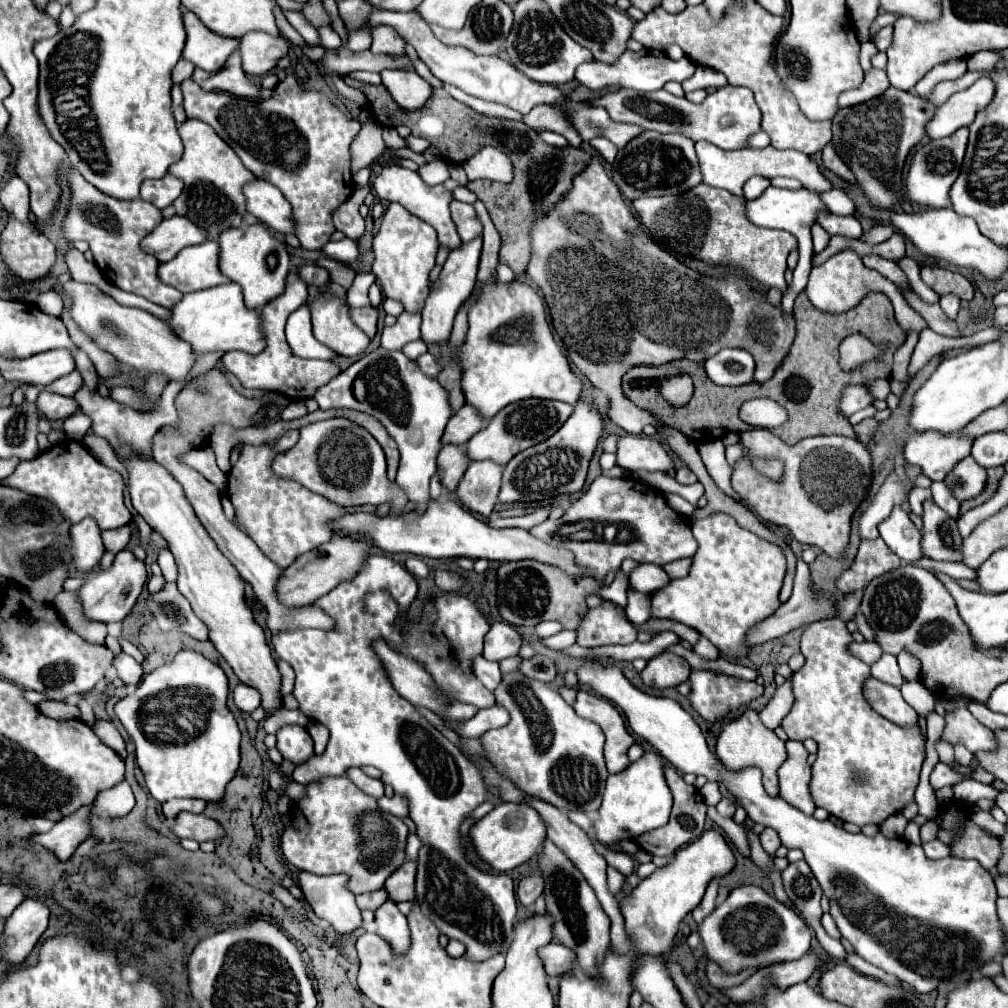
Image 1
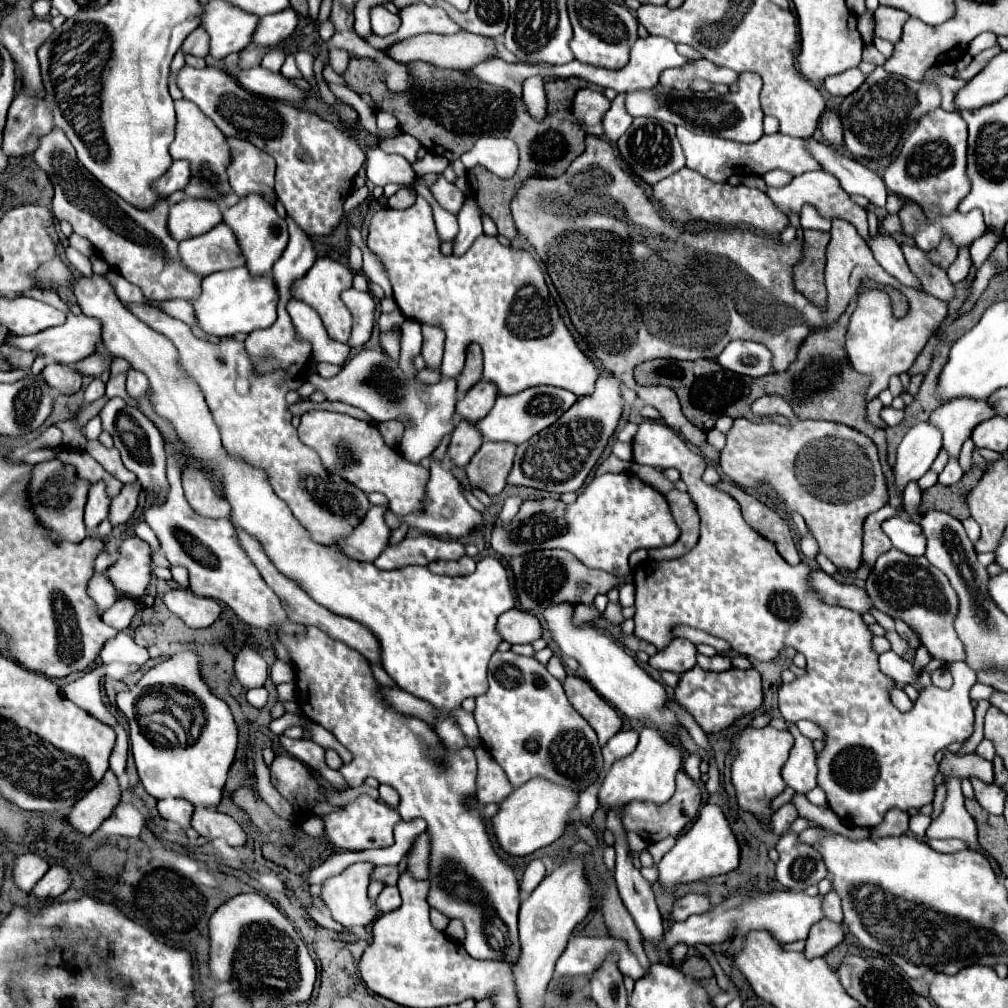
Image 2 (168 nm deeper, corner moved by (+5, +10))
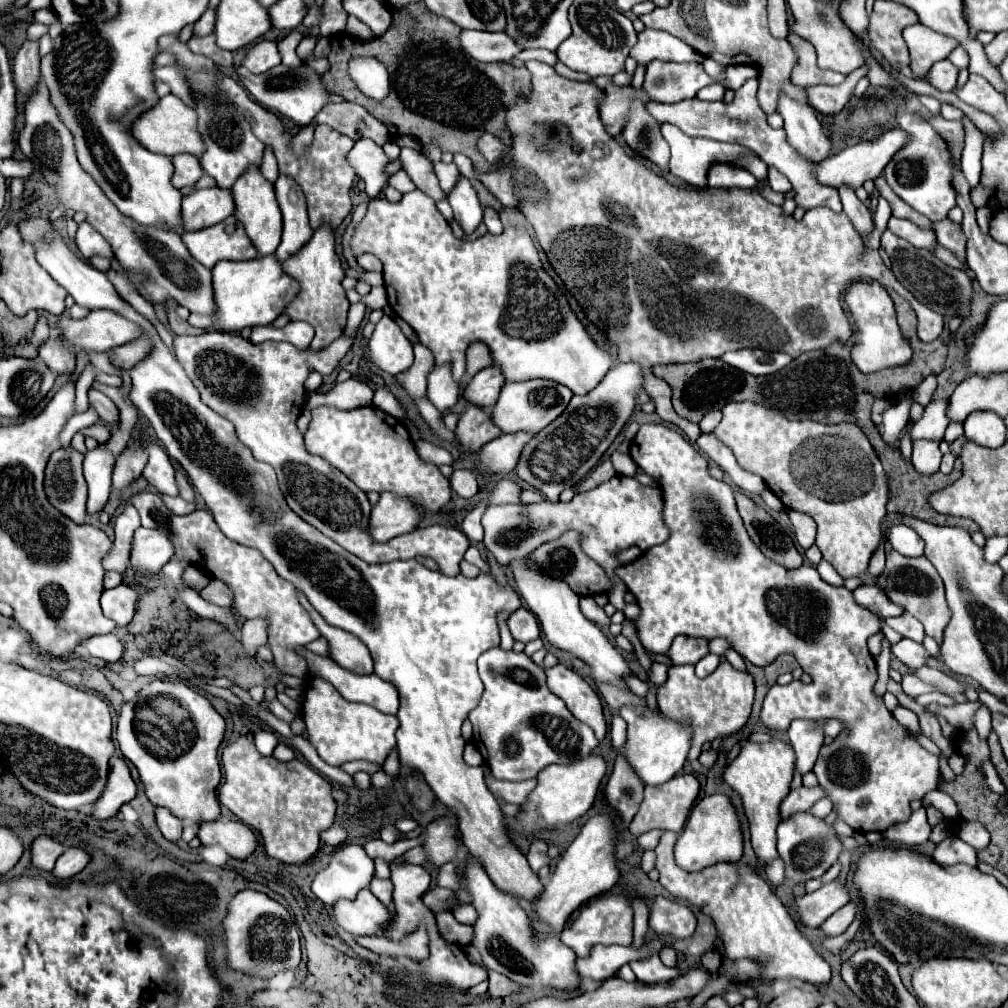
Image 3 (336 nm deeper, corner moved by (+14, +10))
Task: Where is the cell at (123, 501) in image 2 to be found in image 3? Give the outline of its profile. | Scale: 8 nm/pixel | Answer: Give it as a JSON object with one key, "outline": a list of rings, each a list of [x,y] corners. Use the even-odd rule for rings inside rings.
{"outline":[[[140,446],[136,450],[122,452],[116,458],[116,466],[112,474],[112,490],[128,488],[138,476],[142,476],[144,464],[146,464],[146,452]]]}

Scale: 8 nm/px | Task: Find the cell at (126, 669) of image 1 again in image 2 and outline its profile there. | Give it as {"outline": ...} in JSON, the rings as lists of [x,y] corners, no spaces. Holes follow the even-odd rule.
{"outline":[[[117,632],[117,636],[107,640],[99,656],[105,664],[111,664],[111,662],[145,664],[149,660],[147,648],[137,646],[135,640],[129,636],[129,632]]]}

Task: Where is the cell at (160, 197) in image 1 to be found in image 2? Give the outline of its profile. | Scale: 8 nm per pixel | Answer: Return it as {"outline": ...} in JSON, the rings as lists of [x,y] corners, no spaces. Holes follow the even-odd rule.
{"outline":[[[175,160],[173,166],[169,168],[169,172],[165,172],[165,176],[161,176],[161,180],[157,180],[157,184],[153,184],[153,188],[157,188],[157,192],[161,192],[163,196],[169,196],[177,190],[183,190],[189,184],[189,162],[187,160]]]}

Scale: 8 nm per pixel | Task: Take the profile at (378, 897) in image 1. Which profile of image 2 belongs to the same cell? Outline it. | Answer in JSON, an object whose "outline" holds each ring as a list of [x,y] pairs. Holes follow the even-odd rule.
{"outline":[[[399,864],[397,866],[377,866],[371,878],[379,878],[385,884],[395,884],[397,878],[399,878],[399,874],[401,874],[401,866]]]}

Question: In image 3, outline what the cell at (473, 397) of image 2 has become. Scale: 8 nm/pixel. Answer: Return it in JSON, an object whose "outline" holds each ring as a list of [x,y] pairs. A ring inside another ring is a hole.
{"outline":[[[488,366],[484,370],[480,370],[470,382],[468,386],[464,388],[462,396],[466,402],[470,404],[476,404],[476,406],[482,406],[482,408],[490,408],[496,398],[498,398],[498,392],[504,384],[504,376],[502,372],[494,366]]]}

